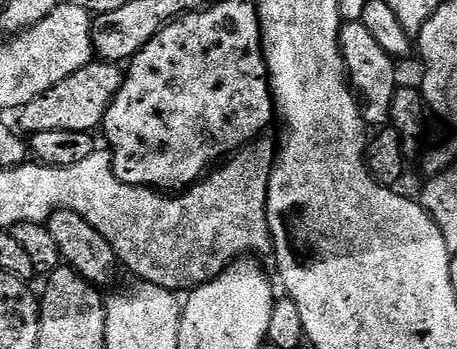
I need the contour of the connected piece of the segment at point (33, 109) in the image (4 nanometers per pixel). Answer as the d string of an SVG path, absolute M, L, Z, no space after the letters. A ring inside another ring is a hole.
M93 61L86 64L78 69L78 73L66 77L66 81L54 85L45 95L30 101L30 105L19 112L18 118L24 122L23 130L32 135L50 133L50 129L95 132L103 124L106 113L124 83L124 76L125 72L115 63Z

